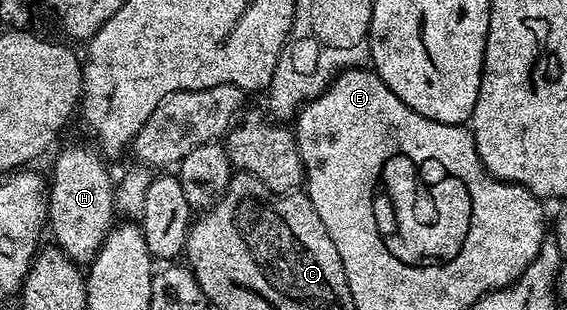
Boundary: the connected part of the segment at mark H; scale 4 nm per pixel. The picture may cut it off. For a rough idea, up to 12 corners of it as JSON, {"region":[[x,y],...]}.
{"region":[[68,145],[48,185],[51,240],[91,266],[114,228],[114,177]]}

